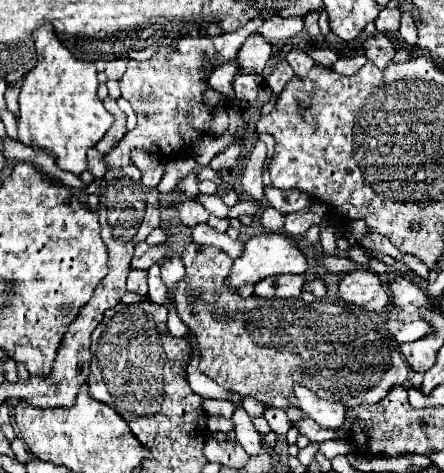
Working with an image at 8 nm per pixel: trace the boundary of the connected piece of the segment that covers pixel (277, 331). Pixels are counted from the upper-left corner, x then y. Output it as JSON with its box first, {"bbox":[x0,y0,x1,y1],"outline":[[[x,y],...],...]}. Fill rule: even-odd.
{"bbox":[171,241,409,409],"outline":[[[193,241],[182,254],[182,260],[185,261],[187,275],[175,283],[171,291],[173,305],[199,345],[199,371],[221,387],[233,389],[245,397],[253,397],[263,405],[285,409],[288,406],[299,406],[293,392],[295,383],[299,383],[323,399],[341,401],[345,407],[355,409],[359,405],[373,405],[381,401],[395,385],[403,385],[407,381],[409,369],[403,361],[403,355],[399,353],[399,343],[391,337],[391,333],[387,333],[387,327],[377,313],[369,313],[349,303],[337,305],[327,299],[315,299],[313,303],[307,303],[301,297],[243,299],[239,291],[231,291],[225,283],[233,259],[220,249]]]}

